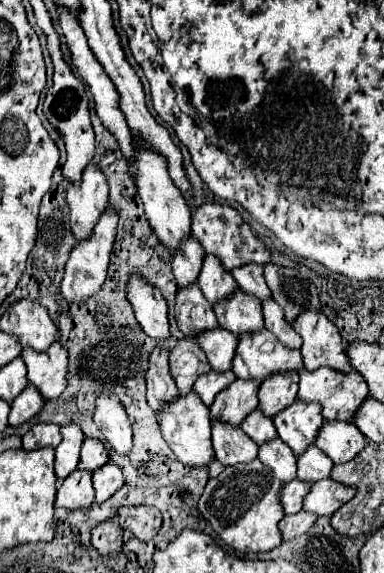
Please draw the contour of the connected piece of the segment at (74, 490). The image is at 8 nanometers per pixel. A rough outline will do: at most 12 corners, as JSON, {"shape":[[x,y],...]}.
{"shape":[[75,470],[57,490],[57,506],[89,508],[91,472]]}

